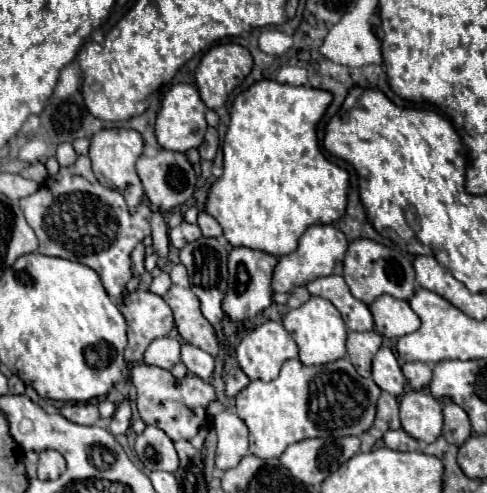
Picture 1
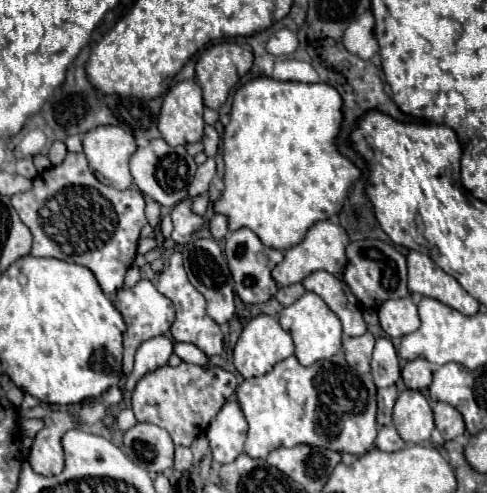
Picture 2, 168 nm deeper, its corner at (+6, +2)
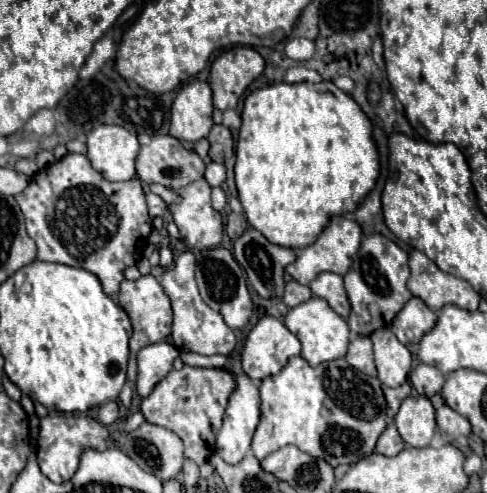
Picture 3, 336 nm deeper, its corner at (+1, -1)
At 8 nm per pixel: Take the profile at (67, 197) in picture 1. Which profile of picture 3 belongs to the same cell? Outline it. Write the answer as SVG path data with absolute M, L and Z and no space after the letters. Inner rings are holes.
M69 152L61 160L55 160L53 164L41 168L31 178L29 186L15 196L15 200L25 216L27 232L37 244L37 258L43 262L59 262L73 268L83 268L95 274L103 284L105 294L109 296L119 292L119 284L123 282L123 270L141 260L143 248L147 246L147 238L153 228L139 178L109 182L97 170L93 170L89 158L83 154Z

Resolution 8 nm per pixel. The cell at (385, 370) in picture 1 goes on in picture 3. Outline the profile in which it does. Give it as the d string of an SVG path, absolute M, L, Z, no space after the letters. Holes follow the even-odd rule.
M389 326L375 330L369 338L375 346L375 364L379 370L379 380L391 388L405 384L413 366L411 352L397 340Z

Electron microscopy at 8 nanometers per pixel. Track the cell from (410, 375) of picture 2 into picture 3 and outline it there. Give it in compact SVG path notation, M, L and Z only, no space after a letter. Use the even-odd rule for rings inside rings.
M417 364L411 374L409 374L409 382L411 386L423 394L423 396L435 396L441 392L443 384L445 384L445 374L439 372L439 368L429 366L429 364Z

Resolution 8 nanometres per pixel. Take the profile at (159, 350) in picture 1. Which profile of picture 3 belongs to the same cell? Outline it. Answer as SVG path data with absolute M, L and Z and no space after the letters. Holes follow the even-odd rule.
M157 342L143 348L137 356L137 394L141 398L149 396L151 390L171 372L173 360L179 350L169 342Z

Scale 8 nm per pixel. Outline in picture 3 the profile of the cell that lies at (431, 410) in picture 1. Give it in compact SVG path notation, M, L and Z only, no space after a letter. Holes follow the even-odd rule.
M417 394L405 398L395 416L395 426L407 446L429 446L435 434L435 408L429 398Z

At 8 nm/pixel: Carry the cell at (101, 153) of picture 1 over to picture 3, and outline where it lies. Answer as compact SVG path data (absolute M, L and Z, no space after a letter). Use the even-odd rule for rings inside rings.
M97 126L87 134L87 158L103 178L121 182L137 176L135 158L139 152L137 136L123 126Z

